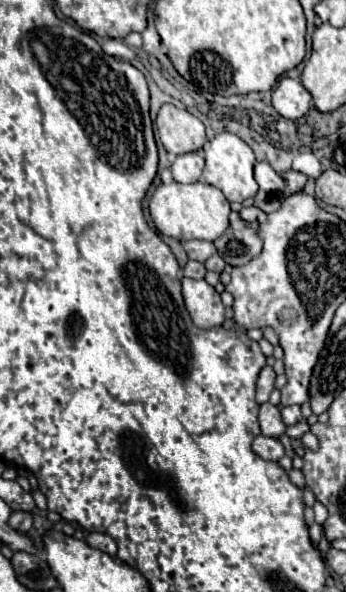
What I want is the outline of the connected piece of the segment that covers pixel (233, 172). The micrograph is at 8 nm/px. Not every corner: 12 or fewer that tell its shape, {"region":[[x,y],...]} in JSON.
{"region":[[234,133],[204,147],[204,181],[232,203],[254,197],[254,151]]}

